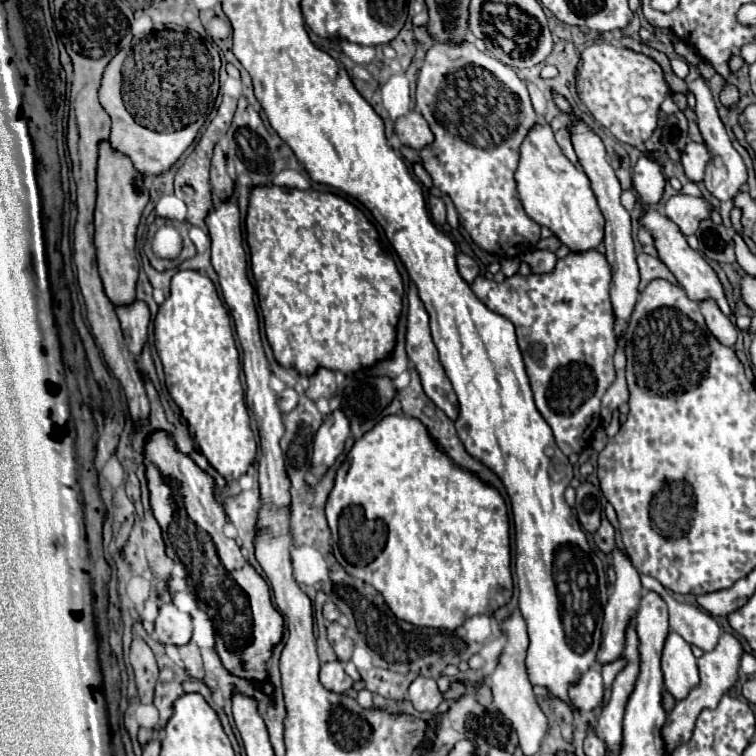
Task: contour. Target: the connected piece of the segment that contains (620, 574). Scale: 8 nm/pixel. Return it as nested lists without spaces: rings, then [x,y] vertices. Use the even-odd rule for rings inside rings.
[[[617,549],[613,553],[613,567],[615,567],[615,573],[617,573],[617,581],[615,581],[613,593],[611,593],[607,605],[605,605],[605,621],[603,621],[603,627],[601,627],[601,647],[597,651],[597,663],[599,665],[607,665],[607,663],[621,657],[623,647],[625,647],[625,629],[627,629],[629,621],[633,619],[633,615],[637,613],[637,607],[639,607],[639,601],[641,601],[641,591],[643,591],[637,569]]]

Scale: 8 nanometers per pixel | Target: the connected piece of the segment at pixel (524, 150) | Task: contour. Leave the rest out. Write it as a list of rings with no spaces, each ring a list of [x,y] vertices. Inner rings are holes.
[[[535,123],[519,149],[519,167],[515,171],[517,193],[527,215],[539,225],[549,227],[561,243],[573,251],[595,249],[603,241],[603,213],[591,191],[589,177],[561,153],[549,123]]]

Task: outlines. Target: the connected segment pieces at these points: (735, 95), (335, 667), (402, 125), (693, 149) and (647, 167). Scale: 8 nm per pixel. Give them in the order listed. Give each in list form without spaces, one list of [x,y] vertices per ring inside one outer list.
[[[727,85],[727,87],[721,91],[721,101],[723,101],[723,105],[731,107],[731,105],[737,103],[737,99],[739,99],[739,91],[737,91],[737,87]]]
[[[341,661],[323,663],[319,677],[321,677],[323,687],[333,693],[345,693],[353,685],[353,679],[345,673],[345,663],[341,663]]]
[[[411,111],[409,115],[399,117],[395,121],[395,133],[399,135],[399,141],[405,147],[413,149],[423,149],[433,141],[433,133],[419,111]]]
[[[691,141],[687,147],[685,147],[685,153],[681,155],[681,163],[683,163],[683,169],[685,169],[685,175],[699,183],[703,181],[703,173],[705,173],[705,165],[707,161],[711,159],[711,151],[705,143],[695,143]]]
[[[643,155],[633,167],[633,189],[645,205],[655,205],[663,195],[663,187],[663,165],[653,161],[649,155]]]

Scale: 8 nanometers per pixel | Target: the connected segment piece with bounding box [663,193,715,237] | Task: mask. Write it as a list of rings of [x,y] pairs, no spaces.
[[[683,193],[673,195],[663,207],[663,213],[679,225],[679,229],[681,229],[681,233],[685,233],[685,237],[693,235],[697,231],[699,223],[703,219],[709,219],[713,211],[715,211],[715,207],[705,197],[691,197],[691,195],[683,195]]]

